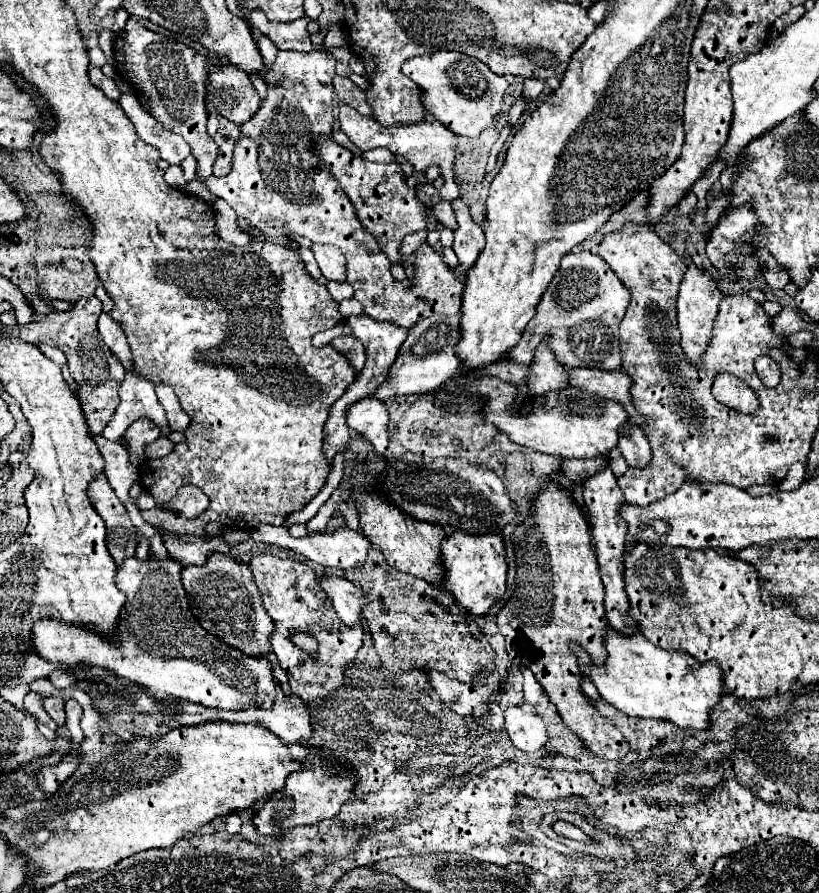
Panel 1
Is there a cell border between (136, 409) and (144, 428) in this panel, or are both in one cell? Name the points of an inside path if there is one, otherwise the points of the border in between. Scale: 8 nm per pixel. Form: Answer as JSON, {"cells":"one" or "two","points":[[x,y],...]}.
{"cells":"two","points":[[121,444],[128,427],[143,417],[152,420],[160,427],[162,435]]}

